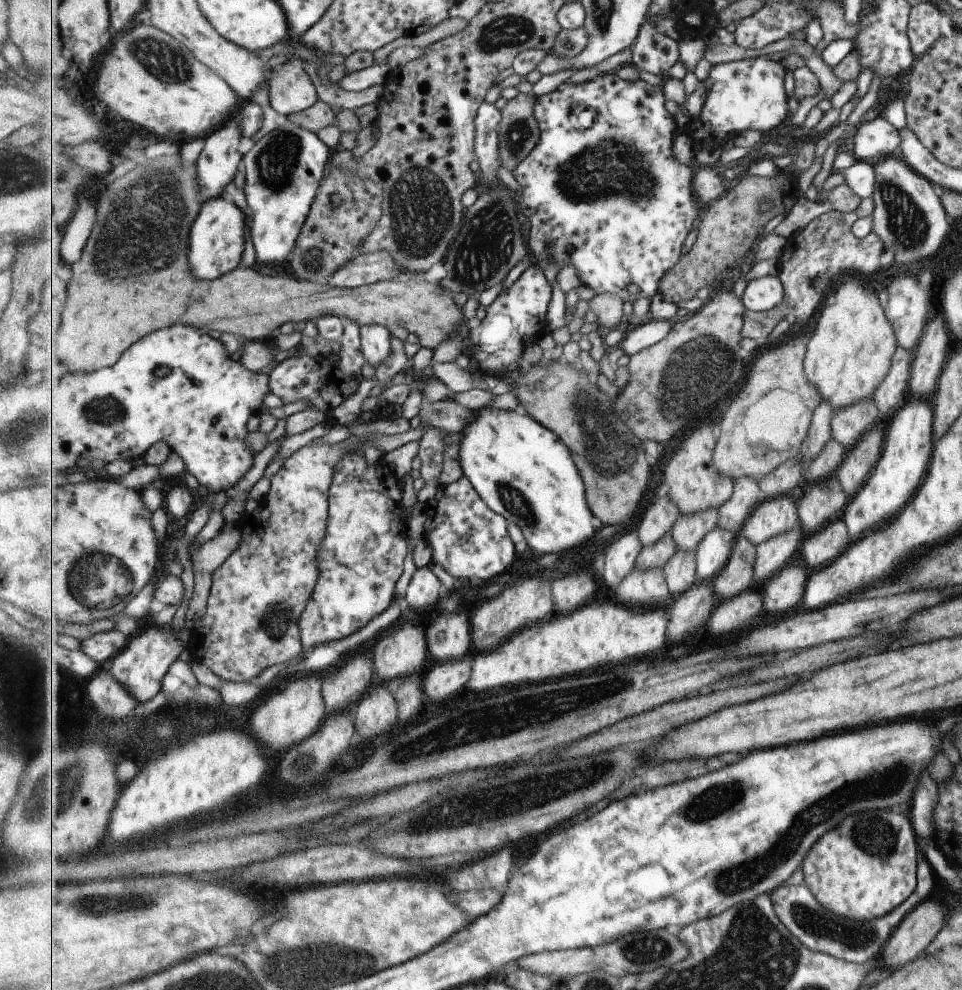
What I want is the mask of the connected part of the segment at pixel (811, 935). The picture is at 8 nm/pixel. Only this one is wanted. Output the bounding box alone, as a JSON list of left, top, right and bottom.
[772,855,936,964]

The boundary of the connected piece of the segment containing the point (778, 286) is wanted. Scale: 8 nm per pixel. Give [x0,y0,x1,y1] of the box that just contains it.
[743,275,785,312]

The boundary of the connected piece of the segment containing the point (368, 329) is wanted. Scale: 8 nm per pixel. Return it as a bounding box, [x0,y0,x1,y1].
[360,325,392,368]

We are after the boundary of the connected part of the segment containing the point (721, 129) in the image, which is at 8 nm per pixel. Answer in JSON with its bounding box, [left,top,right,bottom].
[692,56,790,151]

